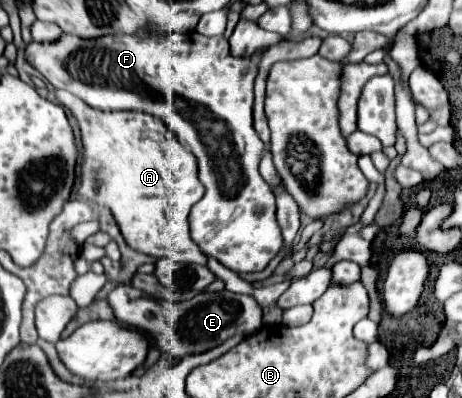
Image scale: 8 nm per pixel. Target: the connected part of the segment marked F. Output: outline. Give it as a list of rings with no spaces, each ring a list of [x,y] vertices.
[[[197,31],[191,33],[165,33],[161,39],[161,33],[151,33],[149,37],[139,37],[139,35],[103,35],[97,39],[79,39],[77,35],[71,33],[63,33],[57,41],[51,43],[39,43],[39,41],[31,41],[25,45],[25,59],[31,67],[35,67],[55,89],[67,89],[73,95],[77,95],[79,99],[83,99],[89,107],[93,109],[101,109],[101,111],[145,111],[151,113],[159,119],[163,119],[169,129],[191,149],[191,153],[195,155],[197,163],[199,163],[199,179],[205,185],[205,195],[201,201],[197,201],[189,213],[189,227],[191,227],[191,239],[201,247],[201,251],[205,255],[215,257],[219,263],[223,263],[225,267],[229,267],[235,273],[253,273],[253,271],[261,271],[267,267],[267,263],[279,253],[279,249],[283,247],[283,237],[275,219],[275,195],[269,189],[269,185],[263,181],[263,177],[259,175],[259,161],[261,161],[261,153],[263,153],[263,141],[259,139],[257,131],[253,129],[253,81],[257,75],[257,63],[259,63],[261,51],[255,53],[251,59],[237,59],[231,55],[229,51],[229,43],[223,35],[219,37],[205,37]]]

